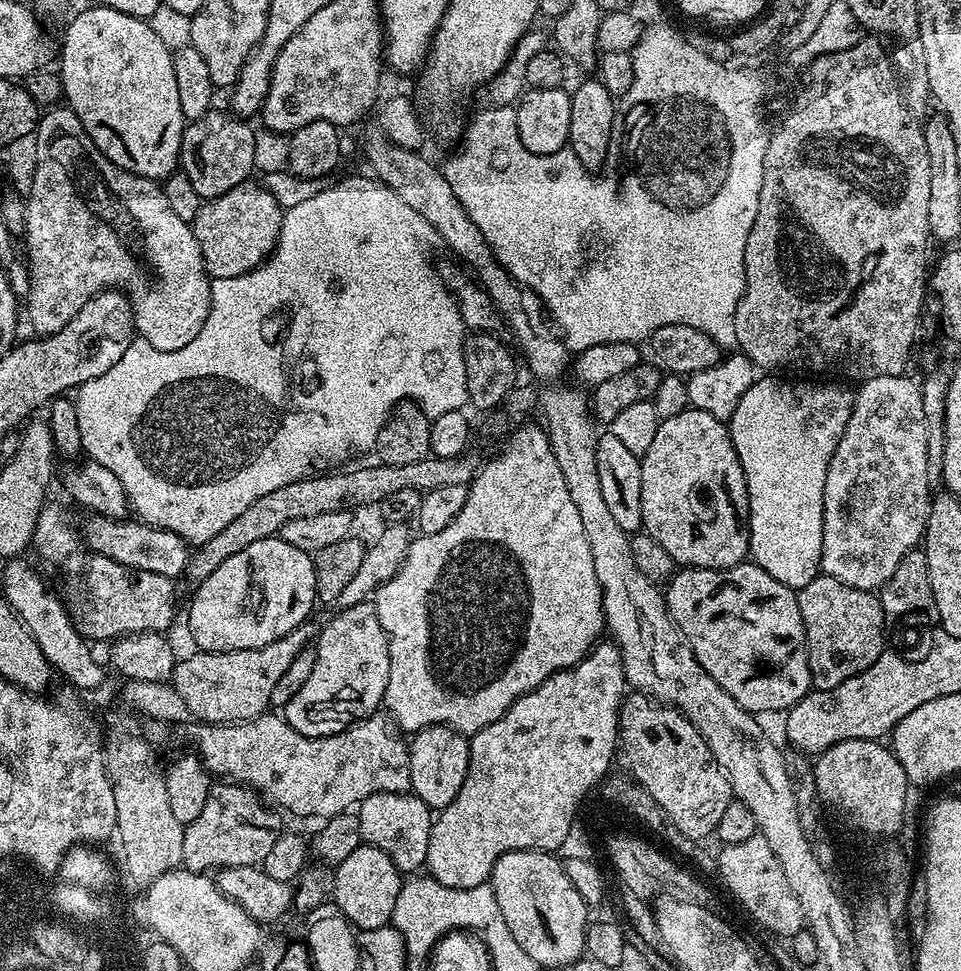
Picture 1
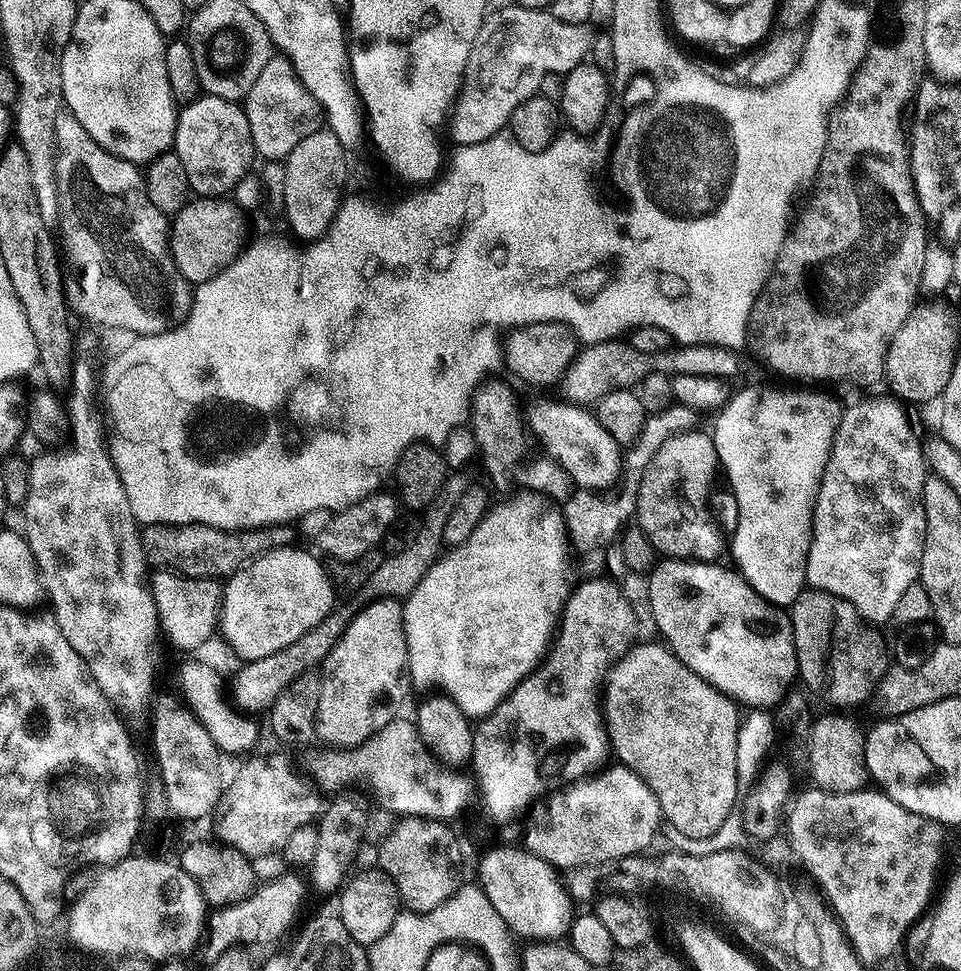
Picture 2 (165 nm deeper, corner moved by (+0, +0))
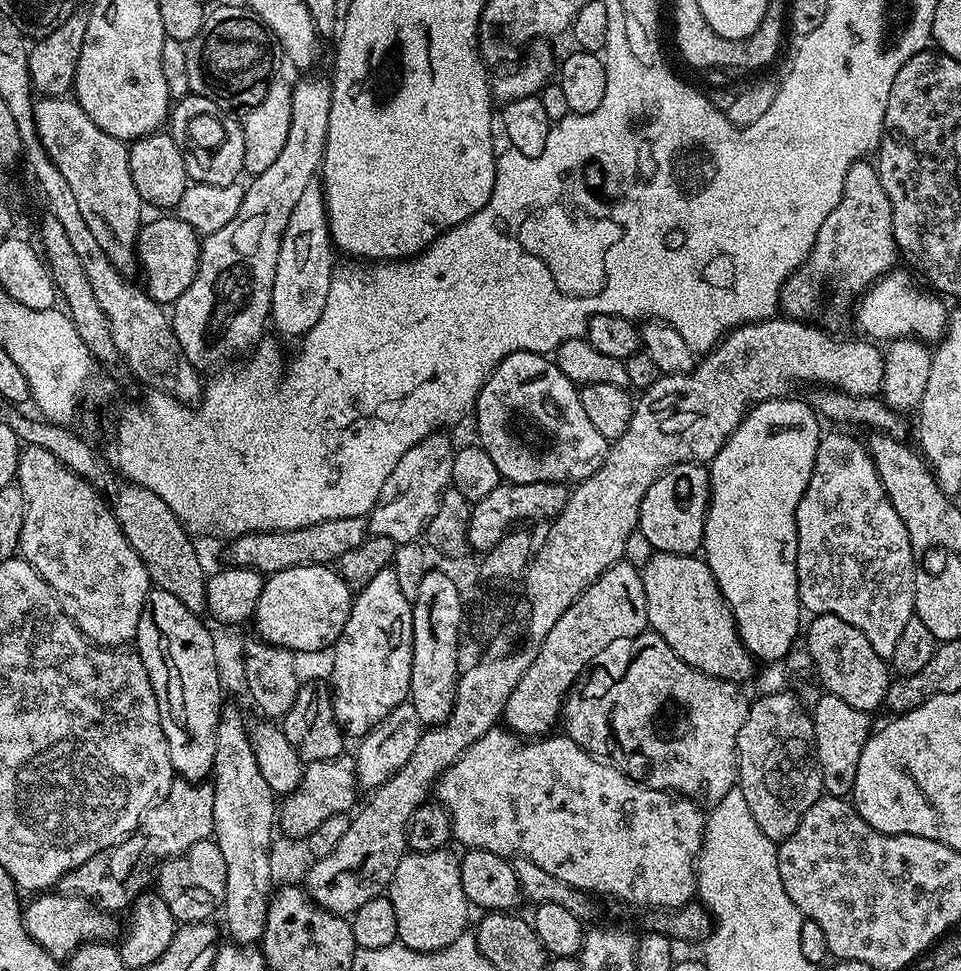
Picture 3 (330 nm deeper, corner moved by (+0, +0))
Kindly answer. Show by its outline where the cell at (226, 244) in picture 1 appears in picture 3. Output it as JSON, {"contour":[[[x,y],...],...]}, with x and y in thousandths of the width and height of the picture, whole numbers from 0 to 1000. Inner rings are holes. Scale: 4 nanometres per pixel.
{"contour":[[[166,220],[163,227],[158,227],[146,236],[144,248],[144,272],[148,277],[148,284],[154,287],[152,301],[168,315],[178,315],[183,312],[184,307],[194,300],[202,290],[204,279],[208,274],[208,257],[210,254],[209,244],[183,220]]]}

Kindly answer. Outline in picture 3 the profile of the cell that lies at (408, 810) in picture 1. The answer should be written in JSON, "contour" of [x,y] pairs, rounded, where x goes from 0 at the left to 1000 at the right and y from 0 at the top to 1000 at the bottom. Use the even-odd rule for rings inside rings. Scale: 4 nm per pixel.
{"contour":[[[465,872],[451,877],[426,876],[414,888],[402,922],[414,945],[415,971],[432,980],[455,980],[484,963],[489,932],[481,917],[479,882]]]}

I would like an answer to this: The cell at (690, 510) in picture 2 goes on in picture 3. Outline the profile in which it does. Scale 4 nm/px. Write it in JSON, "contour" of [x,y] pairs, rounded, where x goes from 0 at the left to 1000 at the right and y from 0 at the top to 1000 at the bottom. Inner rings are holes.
{"contour":[[[703,478],[695,482],[672,505],[672,513],[668,513],[666,522],[666,539],[664,546],[672,550],[672,555],[683,568],[696,568],[702,573],[718,573],[729,567],[733,558],[735,532],[739,518],[739,486],[732,478]]]}

